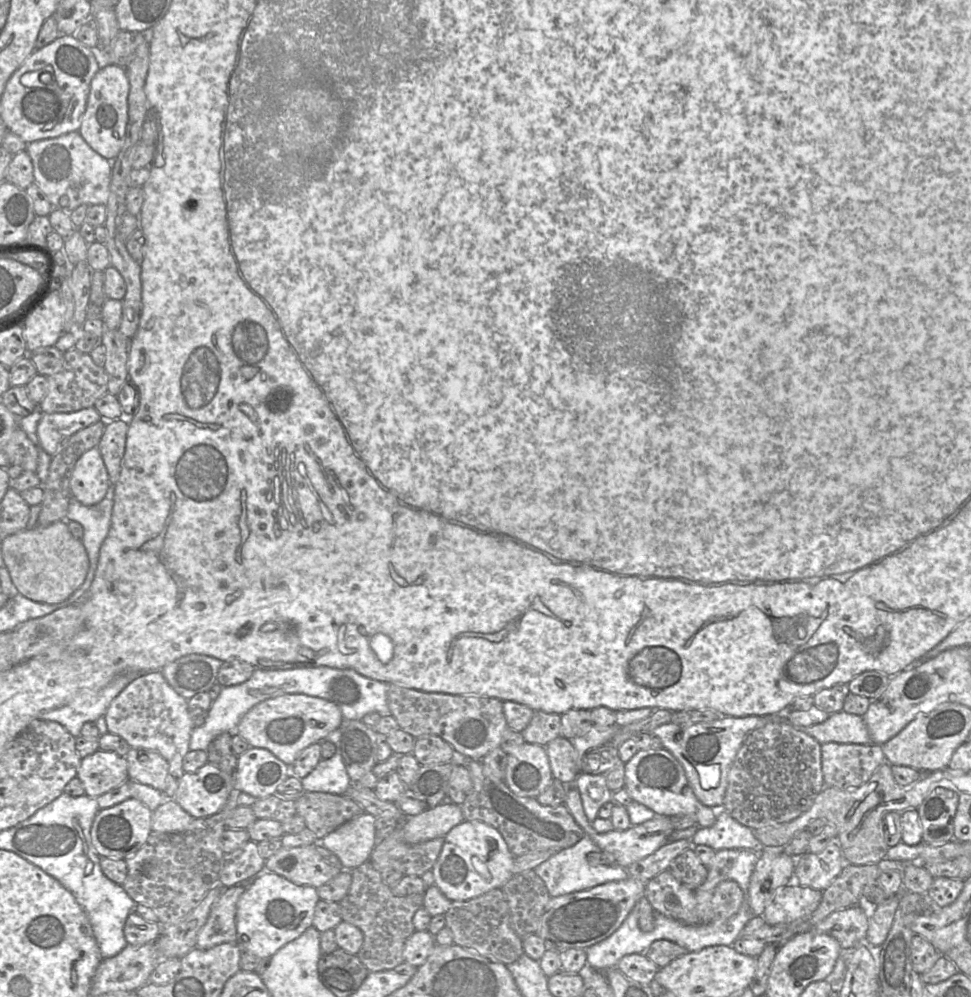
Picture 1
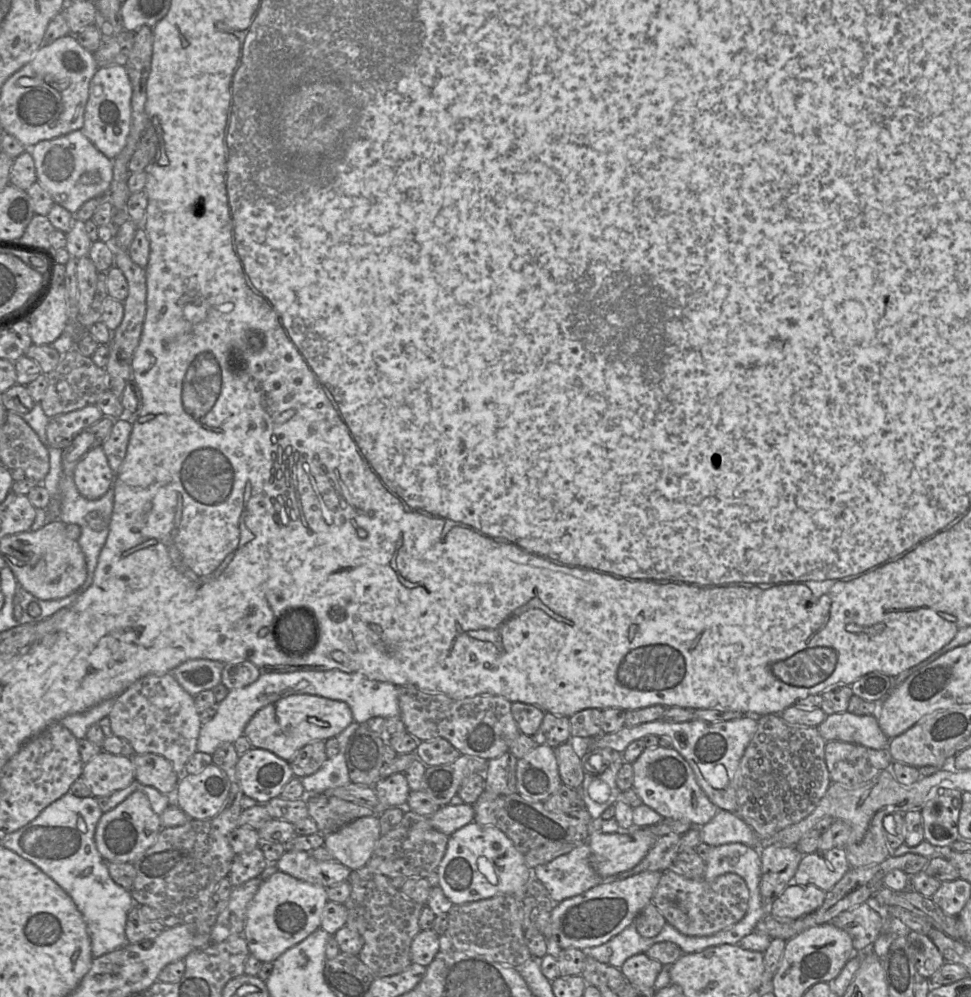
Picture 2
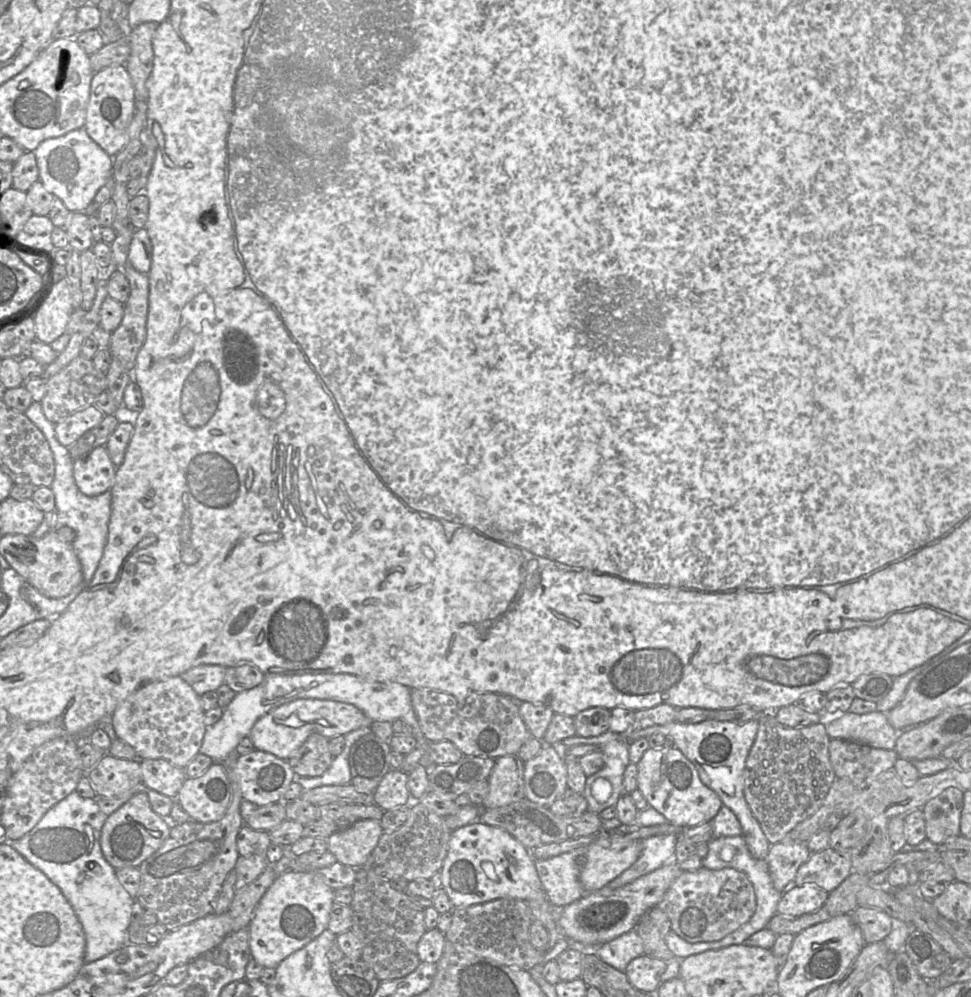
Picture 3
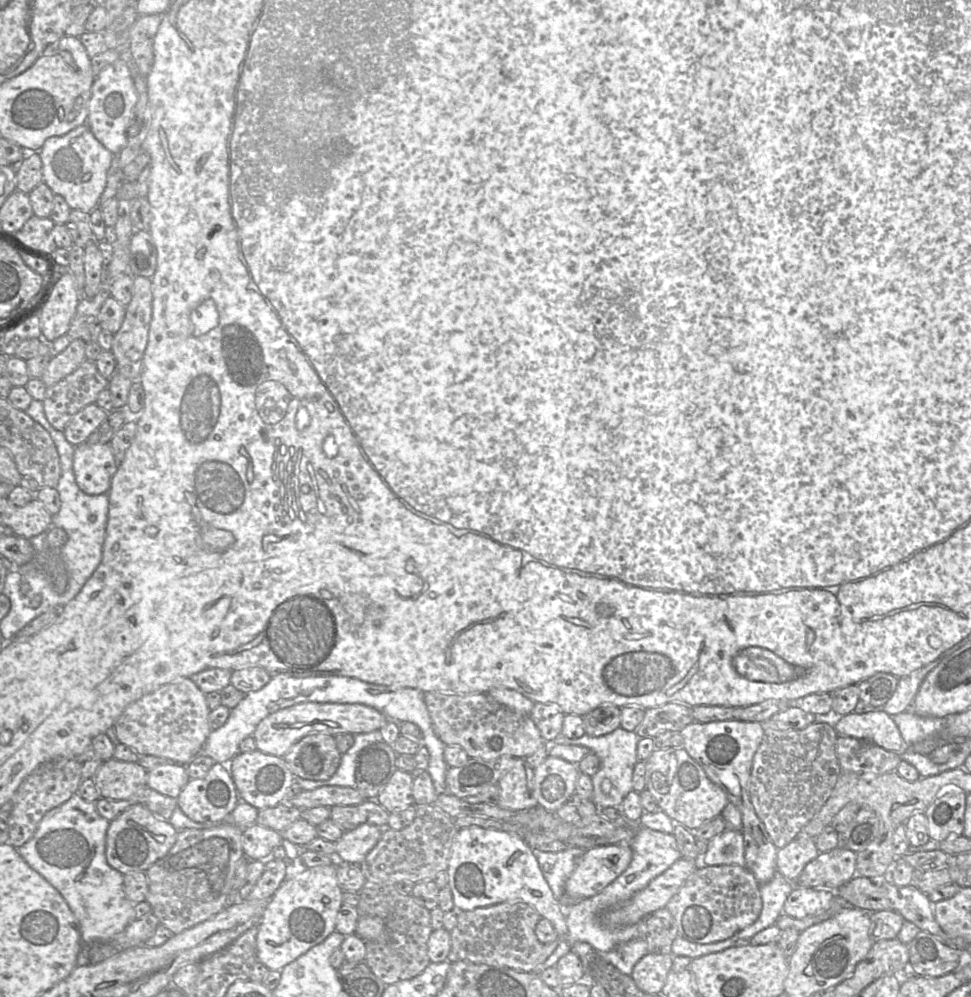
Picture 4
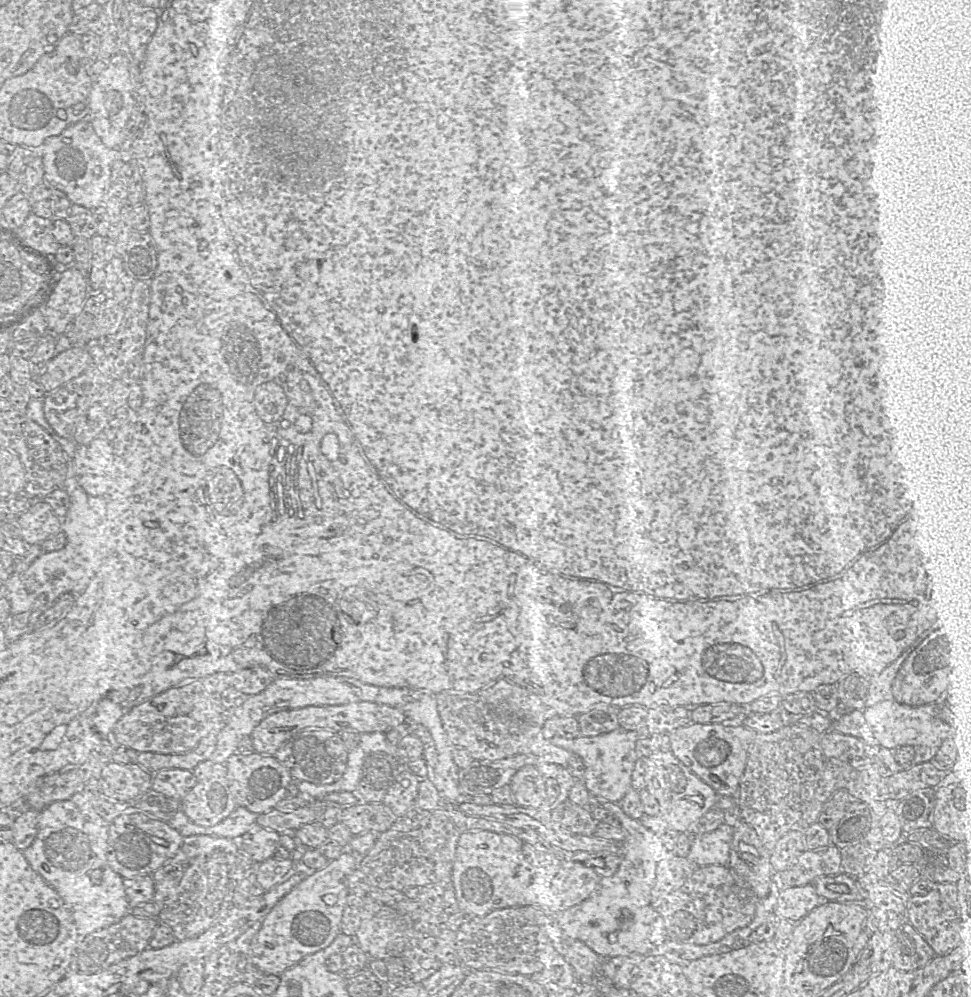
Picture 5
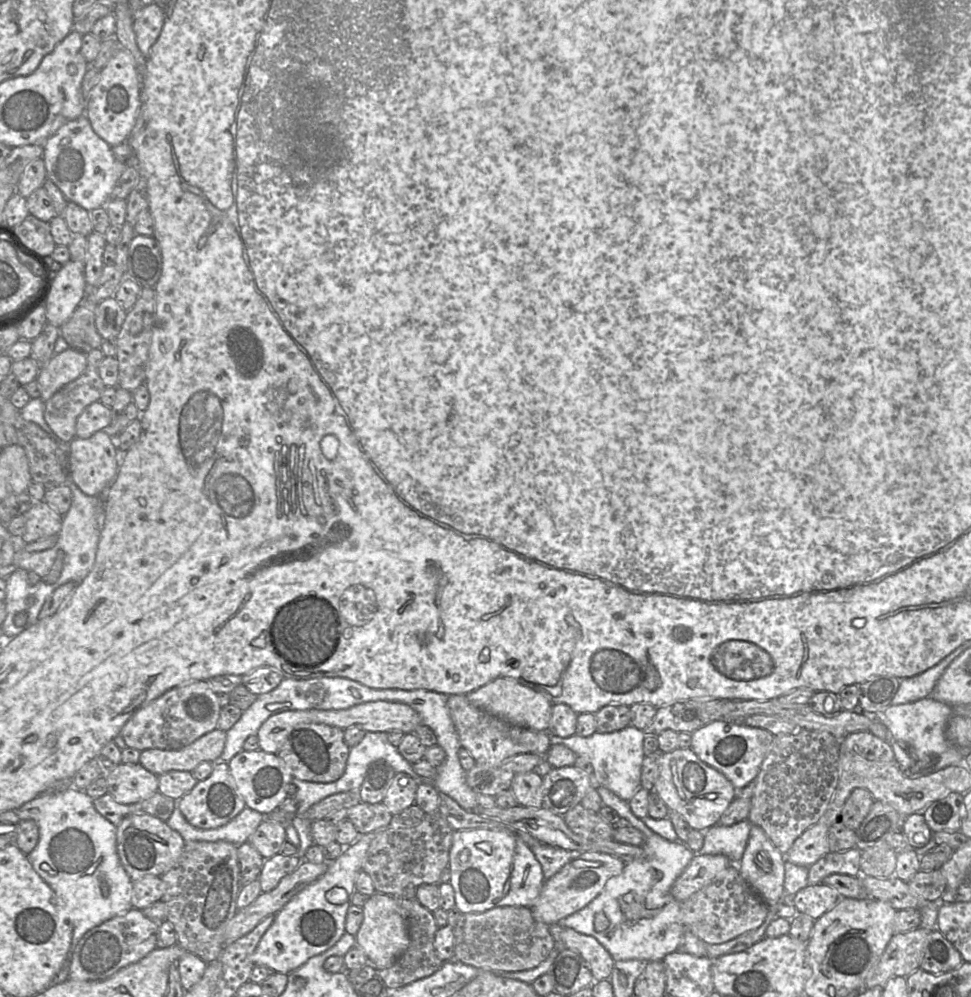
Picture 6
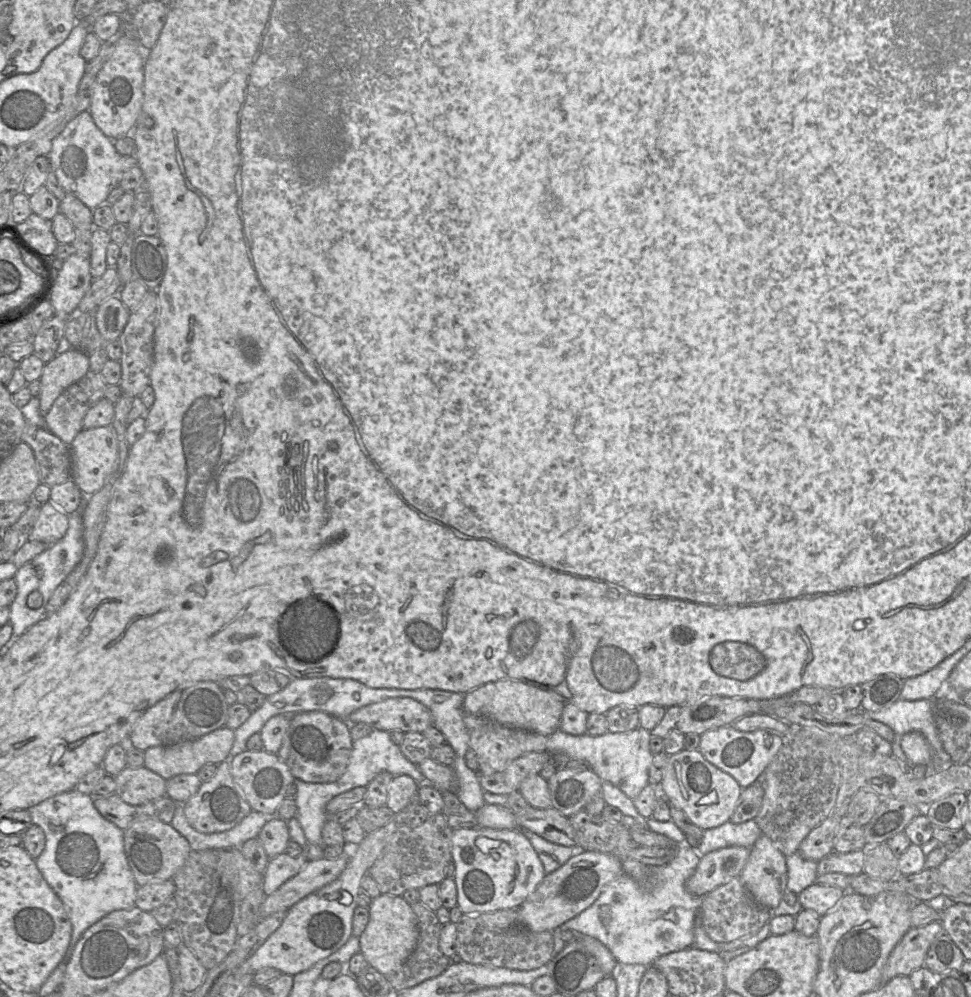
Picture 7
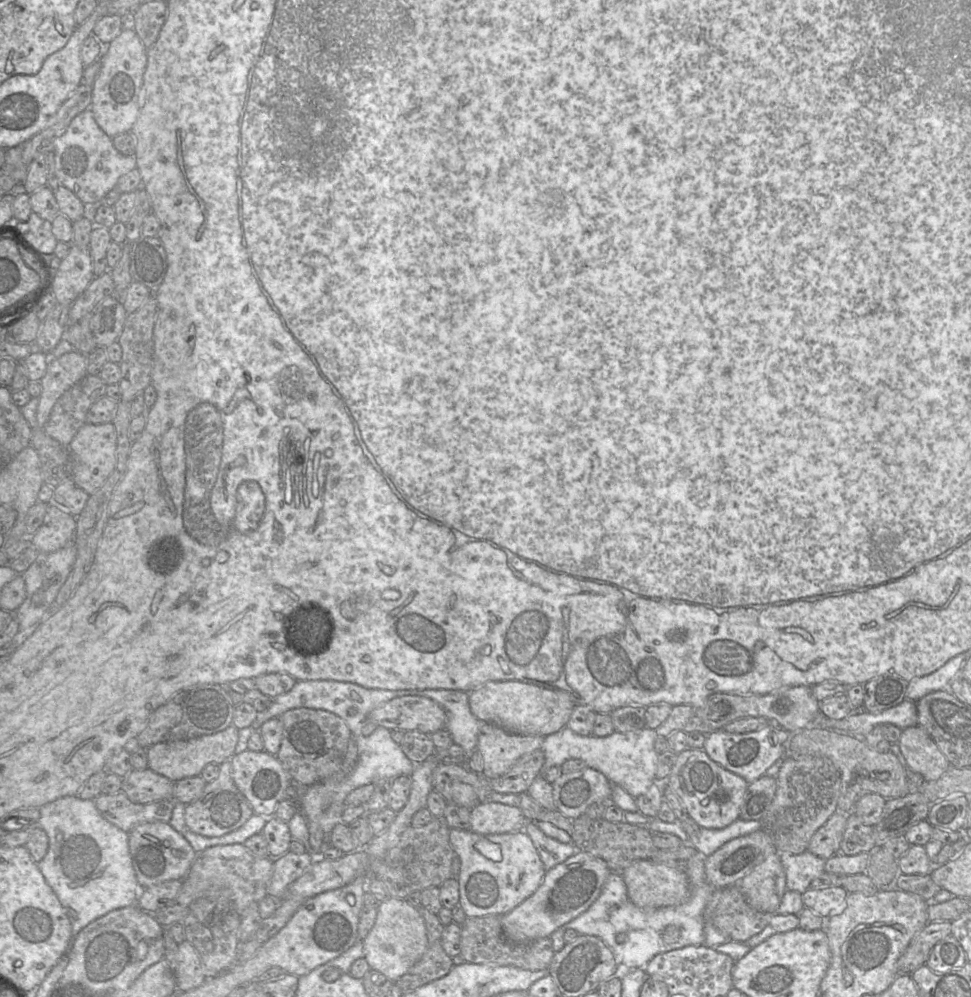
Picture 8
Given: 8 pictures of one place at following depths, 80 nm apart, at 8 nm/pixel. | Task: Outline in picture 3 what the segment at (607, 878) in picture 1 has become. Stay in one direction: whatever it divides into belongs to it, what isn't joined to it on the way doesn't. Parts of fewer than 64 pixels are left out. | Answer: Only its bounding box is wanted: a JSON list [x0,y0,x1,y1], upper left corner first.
[535,847,588,908]

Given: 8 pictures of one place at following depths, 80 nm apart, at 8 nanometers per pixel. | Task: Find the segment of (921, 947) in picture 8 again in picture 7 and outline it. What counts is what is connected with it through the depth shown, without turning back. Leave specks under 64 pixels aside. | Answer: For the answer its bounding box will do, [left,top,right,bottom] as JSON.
[882,922,946,981]

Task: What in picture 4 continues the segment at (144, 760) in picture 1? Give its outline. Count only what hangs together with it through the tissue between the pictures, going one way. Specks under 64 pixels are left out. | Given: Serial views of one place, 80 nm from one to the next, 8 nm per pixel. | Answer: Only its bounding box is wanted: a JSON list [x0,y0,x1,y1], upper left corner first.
[147,763,189,799]

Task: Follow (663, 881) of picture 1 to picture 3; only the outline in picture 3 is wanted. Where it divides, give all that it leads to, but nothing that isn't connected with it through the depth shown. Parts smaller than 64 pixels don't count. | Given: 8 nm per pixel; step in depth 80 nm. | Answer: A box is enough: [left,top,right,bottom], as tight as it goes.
[657,867,756,943]

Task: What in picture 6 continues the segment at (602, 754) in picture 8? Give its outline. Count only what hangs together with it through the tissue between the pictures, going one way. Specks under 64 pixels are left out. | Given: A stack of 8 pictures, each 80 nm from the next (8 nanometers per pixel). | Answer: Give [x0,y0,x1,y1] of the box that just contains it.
[550,726,645,802]

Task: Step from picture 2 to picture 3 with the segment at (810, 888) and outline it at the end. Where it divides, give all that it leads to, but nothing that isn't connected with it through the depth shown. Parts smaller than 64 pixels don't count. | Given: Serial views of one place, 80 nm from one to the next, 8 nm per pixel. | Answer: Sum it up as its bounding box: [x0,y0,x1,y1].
[777,884,828,916]

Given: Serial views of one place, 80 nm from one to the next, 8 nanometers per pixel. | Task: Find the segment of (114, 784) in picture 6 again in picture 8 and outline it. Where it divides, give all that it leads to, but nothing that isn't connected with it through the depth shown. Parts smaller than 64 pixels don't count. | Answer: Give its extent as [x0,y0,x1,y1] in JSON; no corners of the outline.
[121,768,174,804]

